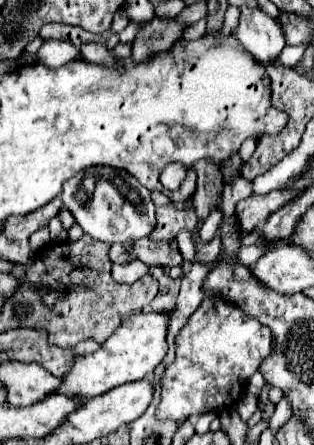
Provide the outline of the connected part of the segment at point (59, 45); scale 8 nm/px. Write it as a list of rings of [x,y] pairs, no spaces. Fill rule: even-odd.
[[[46,39],[36,53],[38,61],[48,67],[60,67],[60,65],[76,59],[78,55],[80,55],[80,51],[70,41],[58,41],[58,39]]]

